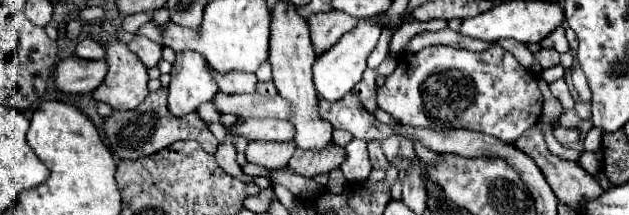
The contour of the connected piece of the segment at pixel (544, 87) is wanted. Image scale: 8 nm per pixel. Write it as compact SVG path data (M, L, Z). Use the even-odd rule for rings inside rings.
M539 78L539 88L541 88L541 93L544 98L543 112L540 120L541 122L553 125L554 122L559 120L563 106L561 105L561 102L559 102L559 100L557 100L557 98L551 94L549 84L547 82L543 82L543 78Z

